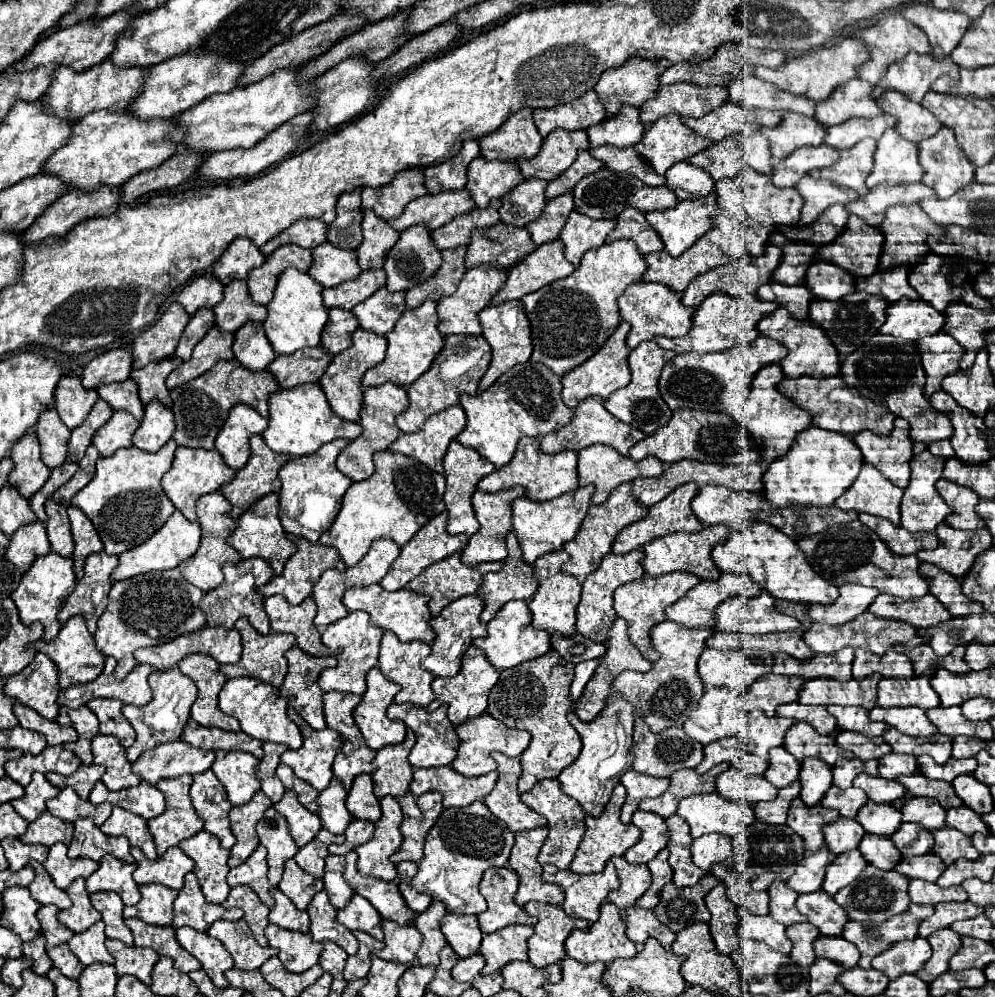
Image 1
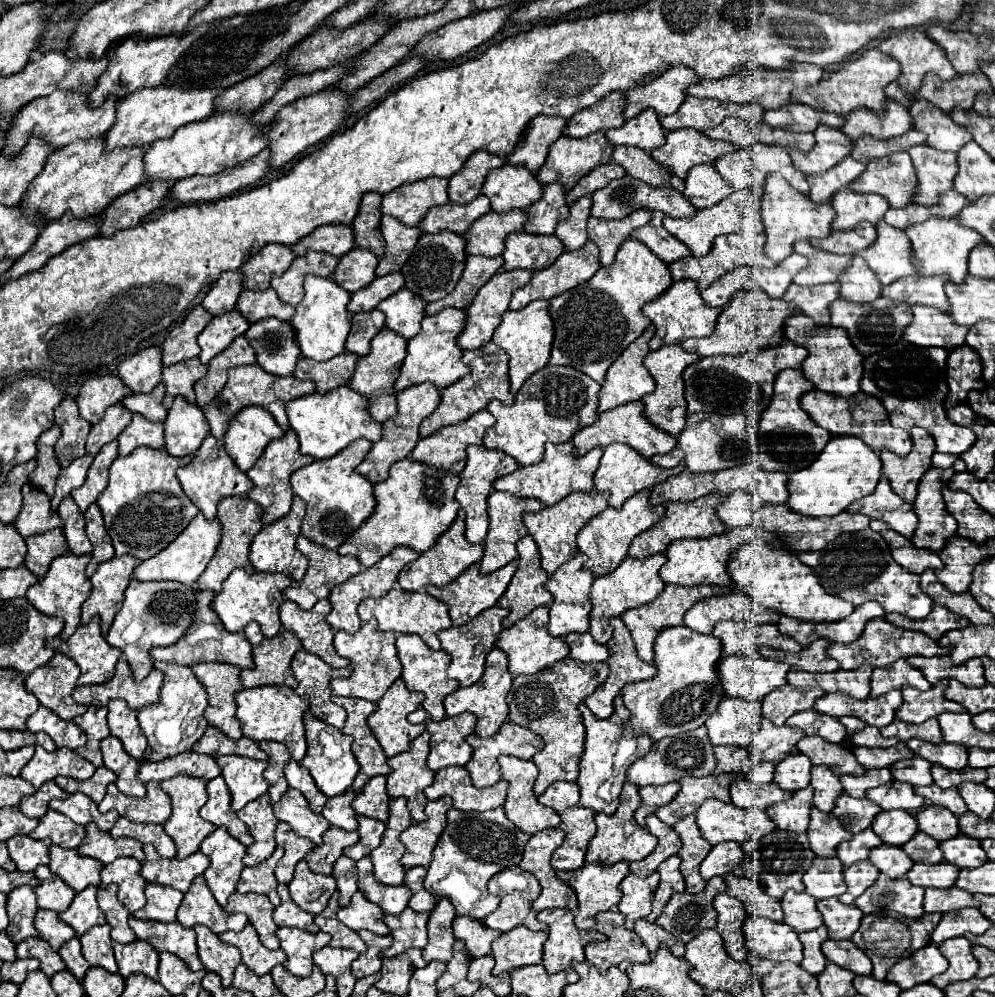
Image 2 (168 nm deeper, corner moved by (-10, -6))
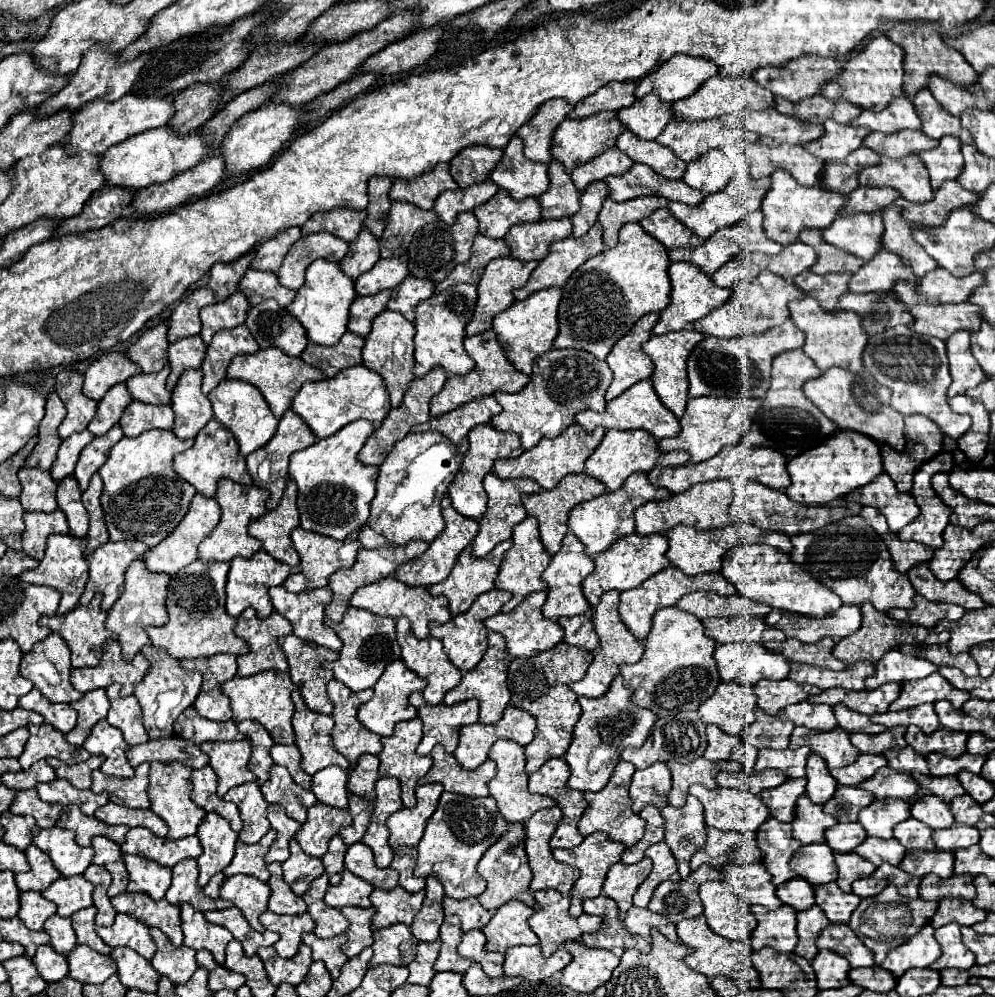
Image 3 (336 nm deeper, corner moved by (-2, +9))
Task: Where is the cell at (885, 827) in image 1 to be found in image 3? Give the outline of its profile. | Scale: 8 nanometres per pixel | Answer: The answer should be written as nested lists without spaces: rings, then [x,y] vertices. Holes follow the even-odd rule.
[[[882,799],[874,801],[860,811],[858,821],[866,829],[870,837],[890,839],[896,823],[906,821],[910,817],[910,803],[898,799]]]

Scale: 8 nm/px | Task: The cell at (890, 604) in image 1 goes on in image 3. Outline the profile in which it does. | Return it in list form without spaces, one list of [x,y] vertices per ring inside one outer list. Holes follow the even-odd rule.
[[[916,595],[916,605],[914,609],[890,609],[886,611],[890,617],[898,621],[910,621],[914,625],[922,627],[934,627],[940,619],[950,619],[958,621],[966,611],[958,605],[946,605],[946,603],[934,603],[924,599],[922,595]]]

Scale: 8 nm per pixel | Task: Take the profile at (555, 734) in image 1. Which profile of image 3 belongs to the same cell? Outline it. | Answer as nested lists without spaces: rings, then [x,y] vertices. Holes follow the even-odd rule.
[[[558,643],[554,649],[548,649],[530,659],[514,659],[508,667],[508,689],[512,693],[510,705],[522,711],[528,711],[536,717],[536,737],[526,745],[526,773],[536,773],[546,761],[554,757],[564,757],[572,741],[572,729],[580,717],[580,705],[576,695],[570,691],[570,683],[586,675],[588,665],[594,655],[580,647],[570,647],[568,643]]]

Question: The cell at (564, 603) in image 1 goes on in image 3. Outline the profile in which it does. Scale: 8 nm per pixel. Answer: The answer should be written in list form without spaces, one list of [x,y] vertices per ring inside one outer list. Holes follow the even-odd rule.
[[[568,531],[564,541],[562,541],[560,551],[552,557],[548,569],[544,571],[544,581],[548,583],[548,599],[546,599],[544,607],[542,607],[544,617],[556,621],[558,617],[574,617],[574,613],[578,613],[578,615],[586,613],[590,605],[588,605],[588,601],[582,595],[580,583],[592,571],[594,571],[594,559],[586,555],[584,545],[578,541],[578,537],[572,531]]]

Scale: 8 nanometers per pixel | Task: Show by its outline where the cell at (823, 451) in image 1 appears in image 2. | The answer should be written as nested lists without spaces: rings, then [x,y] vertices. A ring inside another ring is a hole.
[[[832,436],[818,460],[806,470],[798,470],[788,480],[788,506],[804,516],[836,516],[852,502],[874,492],[882,476],[882,460],[878,452],[868,448],[854,436]]]

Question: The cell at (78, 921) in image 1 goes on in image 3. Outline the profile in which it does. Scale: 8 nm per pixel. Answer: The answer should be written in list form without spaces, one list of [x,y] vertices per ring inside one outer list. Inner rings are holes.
[[[74,875],[60,877],[42,895],[58,905],[60,917],[72,917],[72,913],[92,905],[92,889],[94,885],[88,879],[84,879],[84,875]]]

